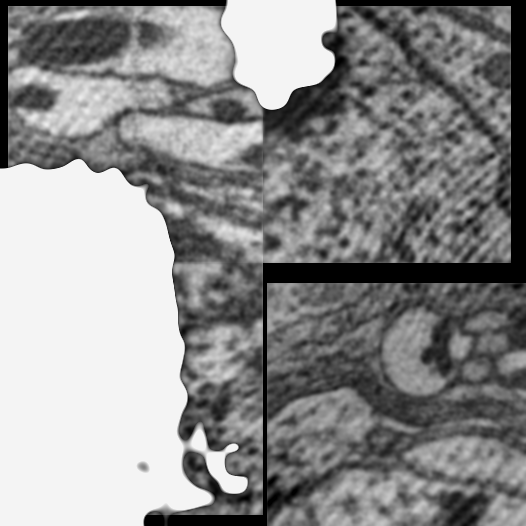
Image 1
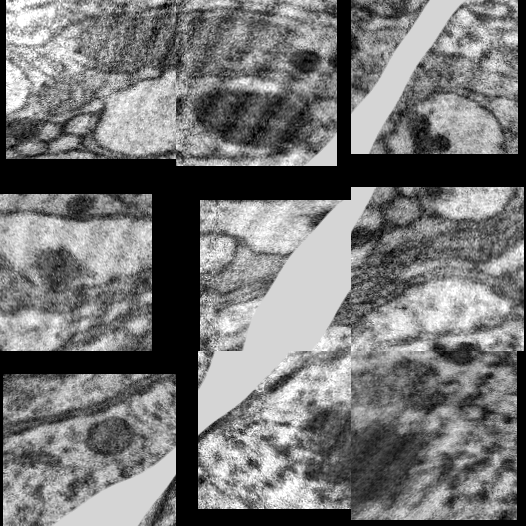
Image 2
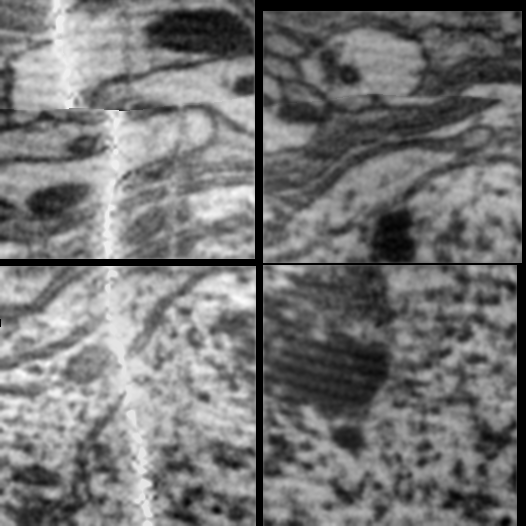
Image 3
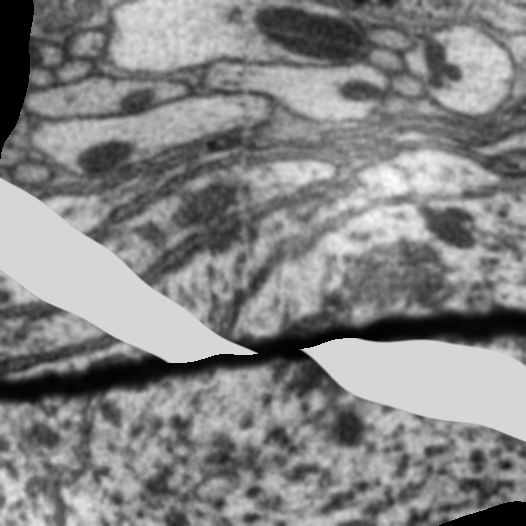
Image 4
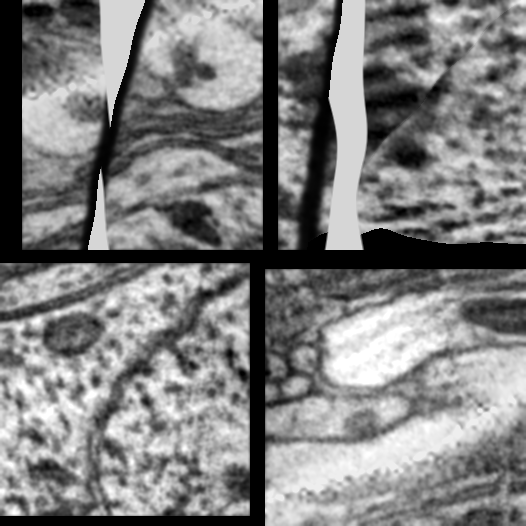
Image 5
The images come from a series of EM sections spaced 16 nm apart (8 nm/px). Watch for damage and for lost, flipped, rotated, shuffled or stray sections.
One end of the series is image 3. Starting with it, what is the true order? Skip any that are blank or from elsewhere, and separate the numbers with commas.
3, 5, 4, 2, 1

